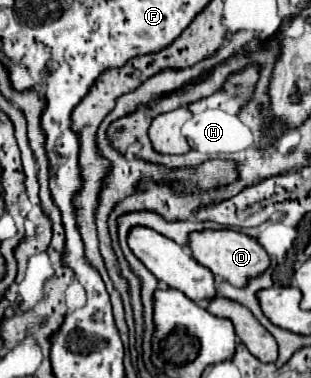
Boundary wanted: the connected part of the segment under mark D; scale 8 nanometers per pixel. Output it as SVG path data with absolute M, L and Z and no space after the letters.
M201 231L193 233L189 237L189 247L193 251L193 257L203 263L207 269L211 269L219 279L229 281L233 287L245 287L249 279L263 275L269 265L269 253L259 245L257 239L237 233L237 231Z

